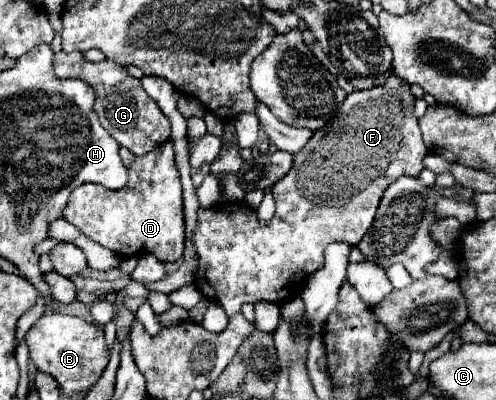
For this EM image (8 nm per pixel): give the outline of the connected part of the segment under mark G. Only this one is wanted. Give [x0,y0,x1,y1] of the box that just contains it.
[53,52,171,156]

